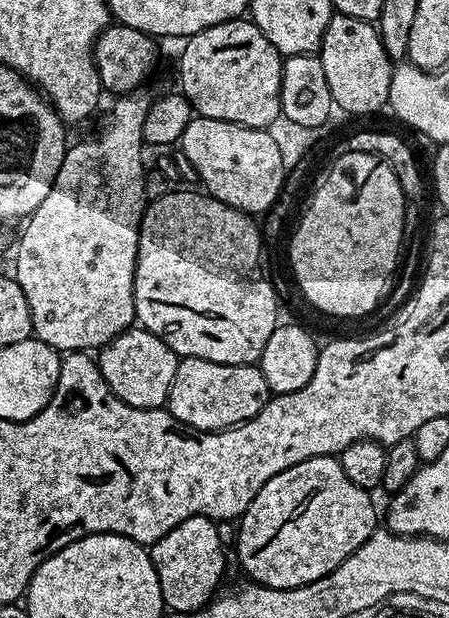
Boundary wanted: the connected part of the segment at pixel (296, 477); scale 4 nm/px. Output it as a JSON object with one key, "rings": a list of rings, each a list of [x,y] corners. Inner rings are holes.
{"rings":[[[318,456],[302,460],[302,464],[294,464],[294,468],[286,468],[278,472],[278,476],[270,476],[270,480],[262,484],[258,496],[254,496],[250,508],[240,515],[236,558],[241,568],[252,577],[249,579],[253,583],[268,586],[271,590],[293,590],[325,578],[377,529],[376,506],[372,503],[372,497],[369,491],[358,488],[358,484],[342,472],[339,457]]]}

